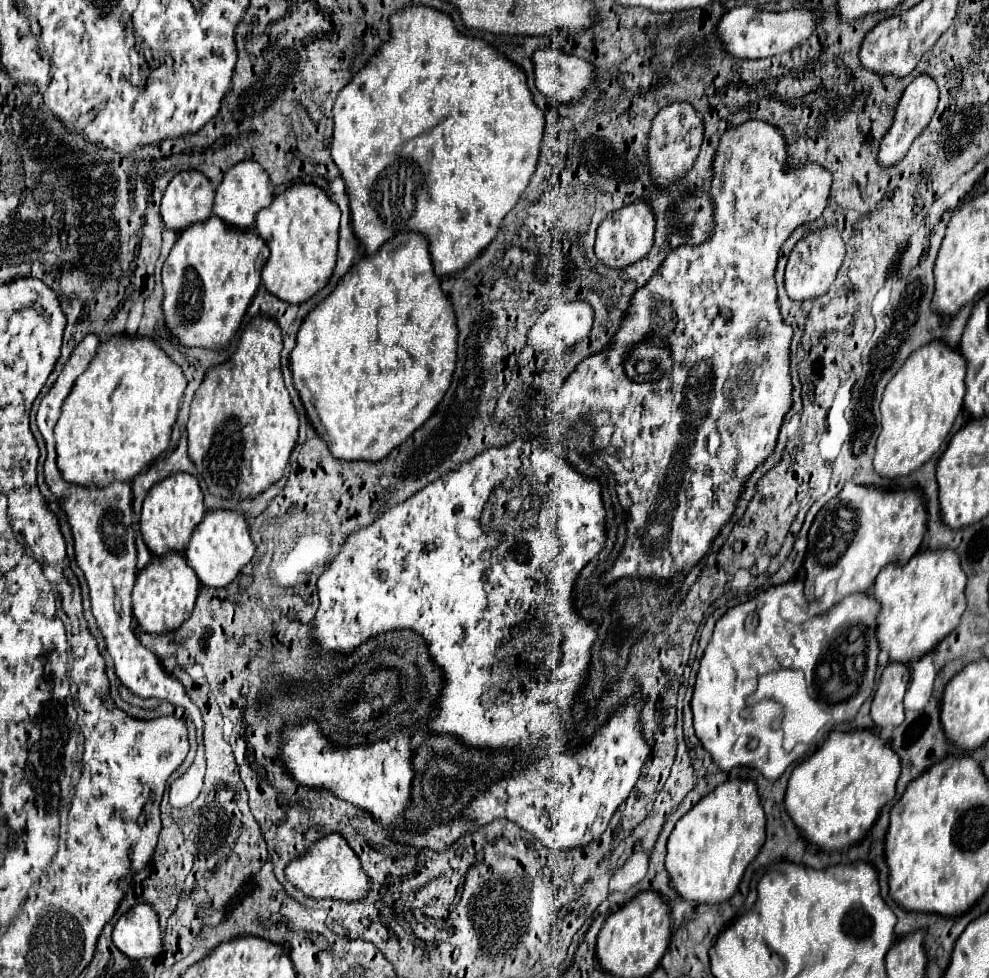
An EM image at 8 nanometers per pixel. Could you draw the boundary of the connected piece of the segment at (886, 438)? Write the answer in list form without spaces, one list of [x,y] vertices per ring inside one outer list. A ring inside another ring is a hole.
[[[934,340],[908,356],[882,394],[882,432],[874,456],[876,474],[886,478],[906,476],[938,452],[962,410],[964,376],[964,356],[940,340]]]

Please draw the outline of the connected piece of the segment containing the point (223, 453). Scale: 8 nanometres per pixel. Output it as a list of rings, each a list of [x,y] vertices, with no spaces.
[[[256,316],[240,334],[230,360],[208,368],[188,418],[188,456],[208,490],[228,500],[264,492],[282,478],[298,438],[298,414],[282,380],[282,336],[276,320]]]

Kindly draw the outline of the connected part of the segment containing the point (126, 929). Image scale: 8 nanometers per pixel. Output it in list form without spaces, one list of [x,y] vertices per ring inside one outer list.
[[[138,904],[126,912],[114,926],[112,942],[130,960],[158,956],[162,952],[162,932],[156,912],[148,904]]]

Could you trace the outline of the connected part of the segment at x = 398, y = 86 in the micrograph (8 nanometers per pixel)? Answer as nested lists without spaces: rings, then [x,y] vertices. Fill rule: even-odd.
[[[408,6],[390,16],[390,38],[380,46],[380,50],[366,62],[366,66],[340,90],[334,102],[334,140],[332,158],[340,168],[340,176],[346,182],[346,192],[350,198],[352,228],[358,240],[366,246],[368,254],[374,254],[386,240],[398,232],[420,230],[430,240],[430,254],[434,270],[438,276],[452,276],[466,268],[498,234],[504,216],[518,204],[522,192],[526,190],[530,178],[536,172],[540,158],[540,146],[544,138],[544,116],[542,110],[532,102],[532,94],[526,86],[526,76],[520,66],[512,64],[506,56],[496,51],[482,40],[464,36],[456,30],[450,14],[428,8],[428,6]]]

